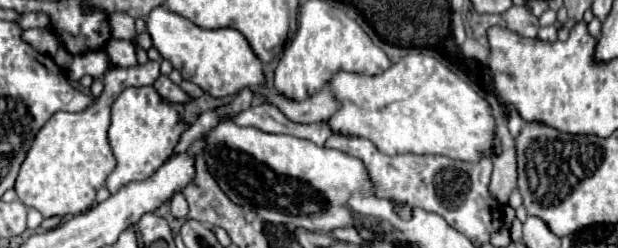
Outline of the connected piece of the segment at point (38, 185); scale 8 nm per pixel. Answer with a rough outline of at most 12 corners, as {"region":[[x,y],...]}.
{"region":[[160,62],[112,68],[82,112],[56,112],[16,194],[42,216],[92,208],[116,168],[110,106]]}

